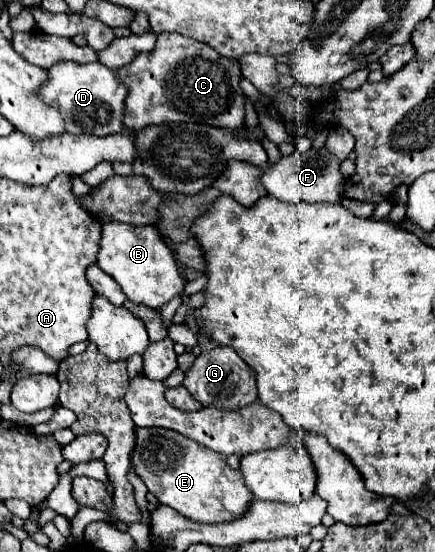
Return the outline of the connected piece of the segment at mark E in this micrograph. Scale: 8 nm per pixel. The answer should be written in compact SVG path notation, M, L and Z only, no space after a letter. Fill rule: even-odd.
M138 429L132 465L146 483L148 491L162 505L172 507L196 523L232 521L240 517L252 501L252 493L242 483L240 471L230 469L226 459L222 459L218 453L212 453L208 447L202 447L170 429Z

